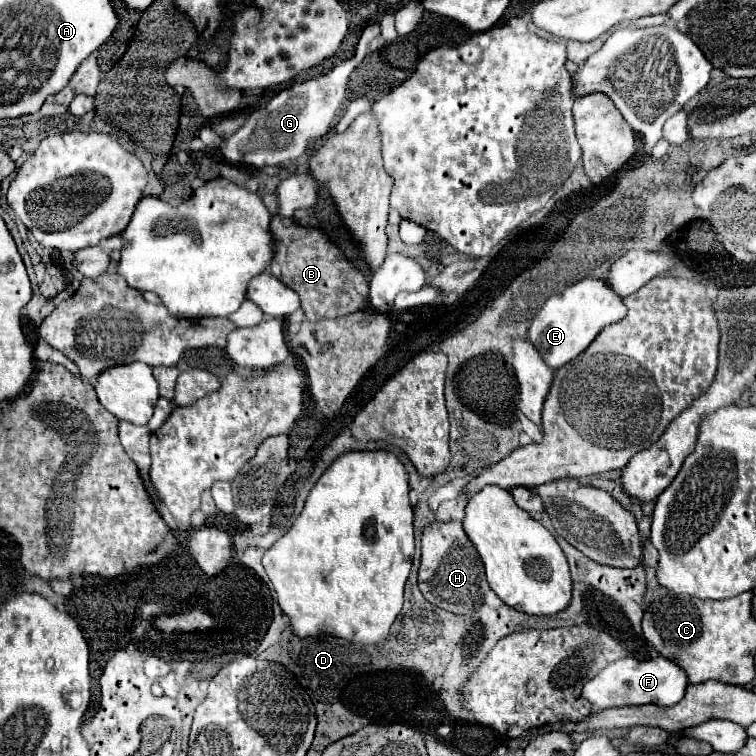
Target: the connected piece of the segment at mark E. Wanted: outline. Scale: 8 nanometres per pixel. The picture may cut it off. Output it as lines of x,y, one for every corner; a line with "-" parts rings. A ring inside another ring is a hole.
583,279
575,285
569,285
561,293
551,295
537,313
537,317
533,319
527,331
527,339
541,353
543,361
551,369
559,369
571,359
575,359
595,341
595,337
603,331
603,327
617,323
625,317
627,307
623,305
621,297
617,297
605,285
607,283
603,283
603,279

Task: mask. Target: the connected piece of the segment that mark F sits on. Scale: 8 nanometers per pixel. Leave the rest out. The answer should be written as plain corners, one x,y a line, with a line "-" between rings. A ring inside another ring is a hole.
625,657
607,665
599,675
587,681
583,685
583,697
591,701
595,709
647,705
647,703
671,707
683,699
685,687
687,687
687,673
677,663
665,657
657,657
649,661
635,661
633,657

